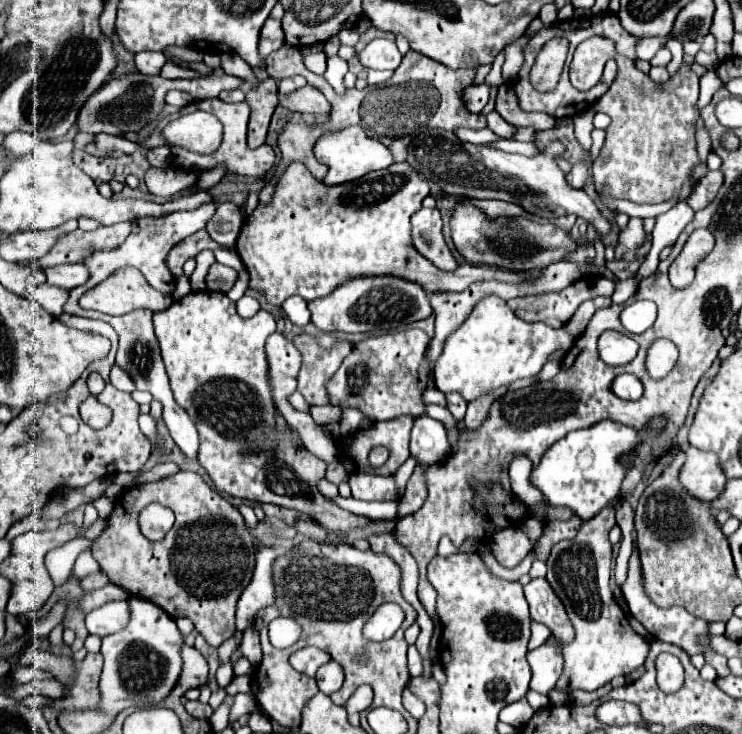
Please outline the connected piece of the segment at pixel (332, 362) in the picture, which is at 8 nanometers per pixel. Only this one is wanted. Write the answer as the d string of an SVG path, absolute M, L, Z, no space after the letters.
M297 334L293 338L293 344L303 354L297 390L309 404L327 404L329 396L325 390L325 382L339 370L339 364L351 352L353 344L349 340L339 340L333 348L325 350L311 334Z

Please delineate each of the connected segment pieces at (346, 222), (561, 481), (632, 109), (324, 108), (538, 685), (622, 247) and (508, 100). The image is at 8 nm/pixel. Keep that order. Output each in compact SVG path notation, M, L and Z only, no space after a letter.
M293 162L281 176L273 200L259 204L245 218L237 238L237 252L251 274L249 288L263 294L271 306L281 308L283 300L293 294L315 300L353 276L393 274L419 282L431 294L437 290L461 292L477 280L521 282L539 274L539 270L507 272L471 264L461 264L453 272L435 268L415 250L409 222L427 194L429 184L407 162L331 188L313 178L303 164Z
M653 416L643 434L613 420L603 420L591 428L569 432L545 452L541 464L531 474L531 484L537 486L551 504L569 506L581 520L589 520L599 510L615 506L621 500L621 484L627 472L627 464L623 464L621 458L633 454L645 436L657 436L665 428L667 418Z
M617 56L617 76L609 90L593 104L597 112L605 112L613 120L607 128L605 148L593 160L597 196L635 204L659 204L673 196L689 196L693 192L689 176L699 162L695 150L697 98L699 76L691 72L689 64L683 64L667 82L655 84L633 60Z
M305 86L305 88L285 96L281 100L281 106L289 108L291 112L309 112L309 114L325 114L325 116L329 116L329 112L331 112L331 104L313 86Z
M542 645L528 651L527 660L533 670L531 688L547 694L559 680L563 672L563 655L561 645Z
M639 217L630 218L627 228L623 228L621 236L619 236L619 248L615 252L617 258L623 256L623 252L637 248L645 238L645 230L643 230L643 220Z
M503 84L499 86L499 94L497 94L497 108L495 108L509 124L513 126L537 126L537 130L549 130L555 126L555 120L549 118L547 114L529 114L523 112L517 104L517 96L515 92Z

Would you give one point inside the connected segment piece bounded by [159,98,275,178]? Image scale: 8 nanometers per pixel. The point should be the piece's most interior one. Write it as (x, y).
(234, 154)

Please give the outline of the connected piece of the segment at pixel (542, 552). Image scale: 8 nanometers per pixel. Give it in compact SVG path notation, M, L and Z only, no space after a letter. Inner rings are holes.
M575 516L567 522L551 522L545 524L545 534L539 540L539 548L537 548L537 558L547 560L549 558L549 550L553 548L553 544L557 544L563 538L573 538L577 528L581 526L581 520Z

